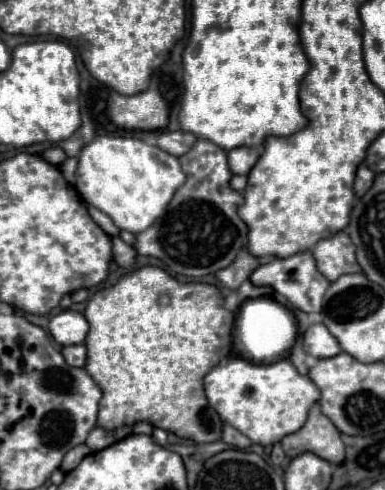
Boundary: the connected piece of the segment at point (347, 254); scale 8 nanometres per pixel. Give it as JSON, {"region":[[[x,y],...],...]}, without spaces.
{"region":[[[338,232],[330,238],[320,240],[314,250],[314,260],[318,264],[318,270],[330,280],[338,280],[342,274],[360,272],[356,262],[356,248],[346,232]]]}

